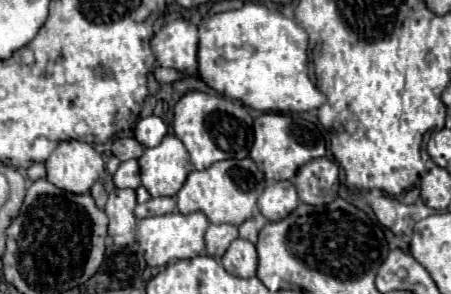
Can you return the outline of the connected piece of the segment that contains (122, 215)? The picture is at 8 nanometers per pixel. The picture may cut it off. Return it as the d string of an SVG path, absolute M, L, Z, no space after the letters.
M114 190L106 202L106 216L110 220L108 234L116 246L126 246L134 242L136 234L136 192L134 190Z

